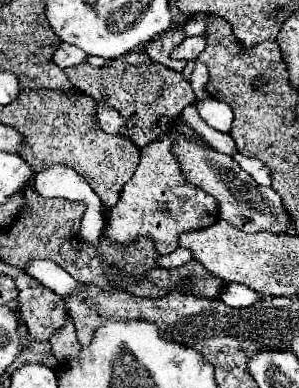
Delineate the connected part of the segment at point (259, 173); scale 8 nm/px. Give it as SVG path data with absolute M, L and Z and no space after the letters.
M237 154L235 160L237 160L237 164L239 164L243 170L247 170L247 172L253 176L253 180L255 180L257 184L271 184L269 170L267 170L259 160L247 158L247 156L241 156L241 154Z

